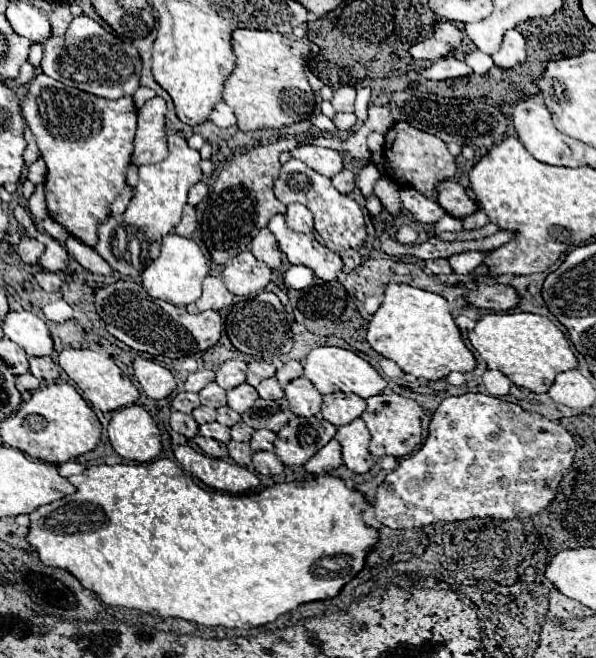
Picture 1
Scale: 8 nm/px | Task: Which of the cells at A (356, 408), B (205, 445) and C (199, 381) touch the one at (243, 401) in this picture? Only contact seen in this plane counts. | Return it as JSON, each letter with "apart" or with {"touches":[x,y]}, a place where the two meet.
{"A":"apart","B":"apart","C":"apart"}

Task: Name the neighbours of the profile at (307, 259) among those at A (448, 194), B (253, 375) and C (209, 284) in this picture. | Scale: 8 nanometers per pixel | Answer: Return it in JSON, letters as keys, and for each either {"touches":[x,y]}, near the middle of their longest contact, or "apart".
{"A":"apart","B":"apart","C":"apart"}

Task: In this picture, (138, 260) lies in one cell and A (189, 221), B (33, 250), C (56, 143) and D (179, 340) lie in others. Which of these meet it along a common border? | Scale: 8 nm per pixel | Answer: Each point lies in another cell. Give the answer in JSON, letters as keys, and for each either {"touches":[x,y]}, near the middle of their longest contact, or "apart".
{"A":{"touches":[181,217]},"B":"apart","C":{"touches":[97,230]},"D":{"touches":[129,278]}}

